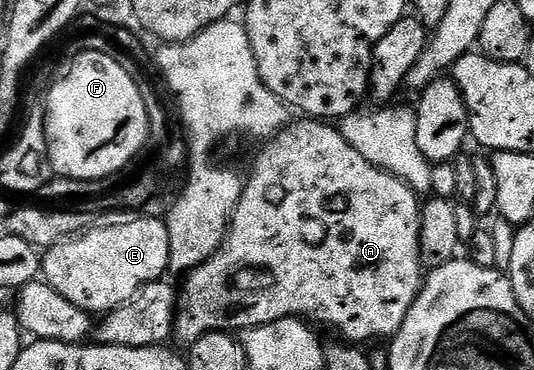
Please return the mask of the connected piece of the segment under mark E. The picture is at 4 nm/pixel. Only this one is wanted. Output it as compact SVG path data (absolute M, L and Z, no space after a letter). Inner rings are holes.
M140 214L122 226L102 226L73 236L42 256L42 279L66 302L74 302L83 312L107 314L135 299L140 288L159 281L168 272L170 234L163 219Z

